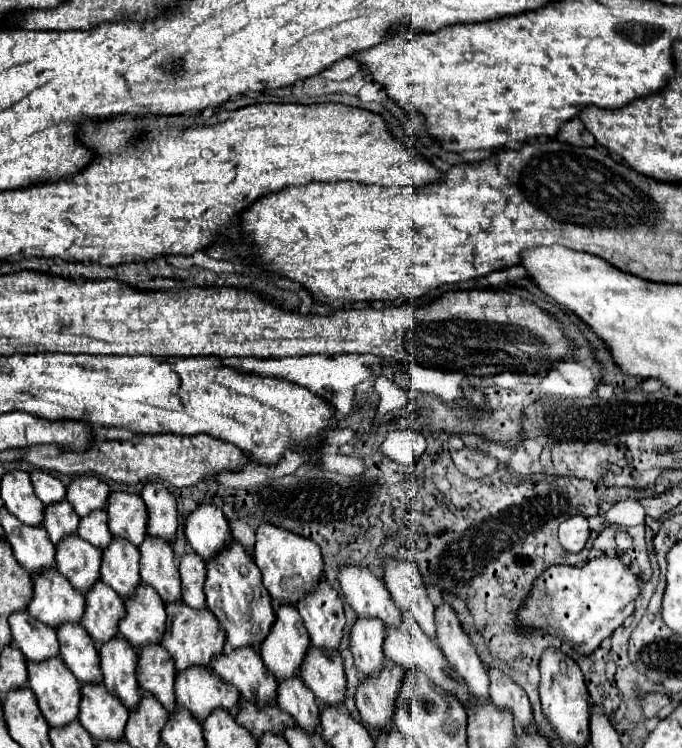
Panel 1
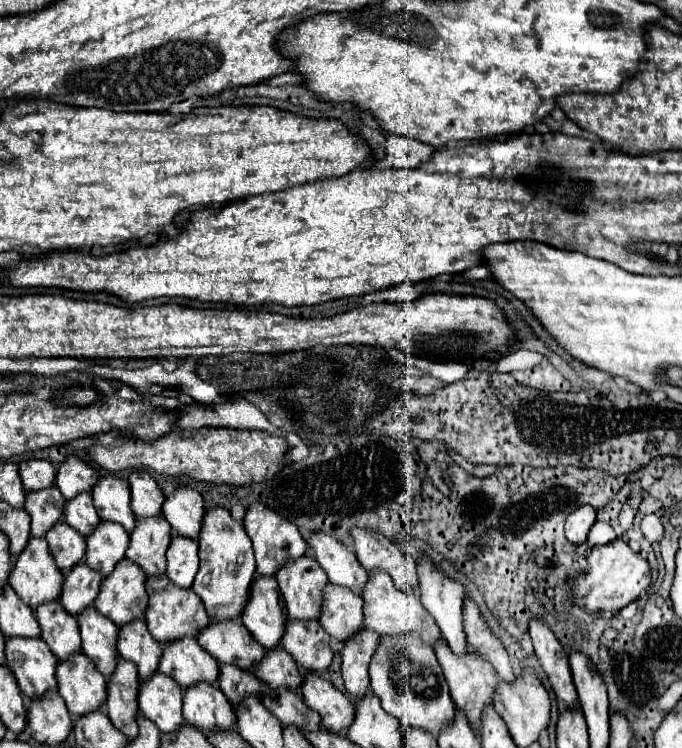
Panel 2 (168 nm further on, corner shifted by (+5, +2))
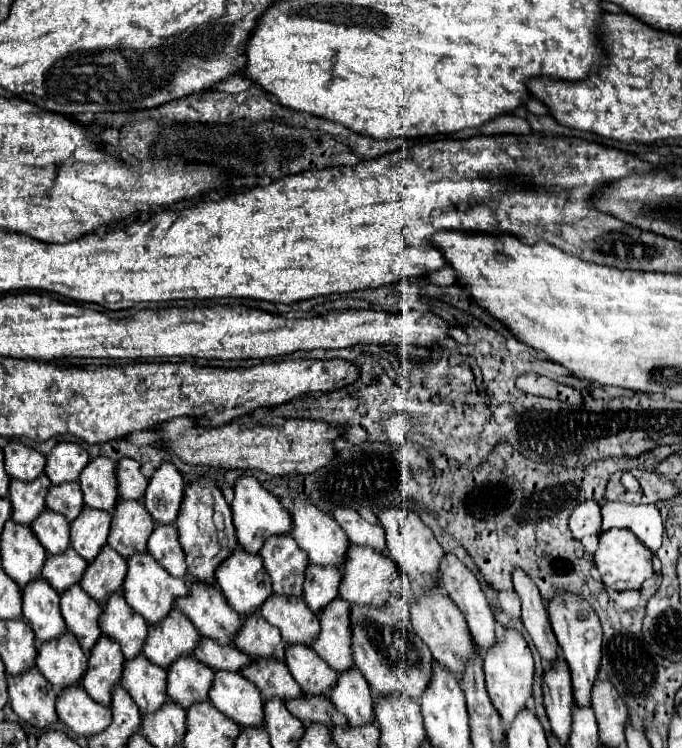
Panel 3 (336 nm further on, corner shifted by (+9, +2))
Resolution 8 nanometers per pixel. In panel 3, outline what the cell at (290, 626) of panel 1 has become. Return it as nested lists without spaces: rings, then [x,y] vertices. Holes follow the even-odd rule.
[[[237,548],[237,554],[217,570],[217,582],[223,590],[229,606],[241,616],[253,616],[263,602],[273,594],[271,576],[263,566],[263,560]]]

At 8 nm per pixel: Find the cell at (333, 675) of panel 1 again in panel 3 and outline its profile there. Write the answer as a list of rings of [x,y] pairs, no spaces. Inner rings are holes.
[[[273,594],[273,598],[261,606],[261,616],[279,628],[285,644],[311,646],[321,632],[319,618],[305,606],[303,598],[279,598]]]

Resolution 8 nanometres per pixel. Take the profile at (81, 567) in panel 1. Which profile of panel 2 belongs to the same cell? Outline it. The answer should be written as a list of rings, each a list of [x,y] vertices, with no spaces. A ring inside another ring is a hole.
[[[67,522],[51,526],[51,530],[45,534],[45,540],[49,542],[49,550],[61,570],[71,570],[85,558],[85,538]]]

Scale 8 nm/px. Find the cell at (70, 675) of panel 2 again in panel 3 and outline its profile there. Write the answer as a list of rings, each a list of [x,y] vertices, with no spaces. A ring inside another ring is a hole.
[[[73,634],[45,642],[37,650],[39,672],[55,686],[57,692],[79,686],[87,672],[87,656]]]

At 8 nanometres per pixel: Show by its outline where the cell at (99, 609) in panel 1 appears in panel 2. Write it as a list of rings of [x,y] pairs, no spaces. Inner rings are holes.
[[[79,562],[79,566],[73,566],[73,570],[65,572],[65,586],[59,598],[65,610],[77,616],[87,606],[91,606],[99,594],[101,580],[103,578],[93,572],[85,562]]]

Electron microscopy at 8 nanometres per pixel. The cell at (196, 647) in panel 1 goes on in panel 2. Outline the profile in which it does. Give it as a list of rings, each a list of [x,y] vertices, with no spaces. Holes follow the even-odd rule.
[[[167,576],[147,578],[145,590],[149,596],[149,604],[145,610],[145,622],[157,642],[167,644],[167,642],[179,640],[183,636],[197,636],[197,632],[209,624],[209,616],[205,612],[201,598],[197,598],[197,594],[193,594],[193,590],[173,586],[173,582],[169,582]]]

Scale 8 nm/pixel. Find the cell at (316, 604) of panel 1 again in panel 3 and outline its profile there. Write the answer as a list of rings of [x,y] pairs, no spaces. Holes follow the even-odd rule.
[[[273,536],[261,550],[263,564],[273,580],[273,590],[279,596],[303,596],[307,554],[291,536]]]

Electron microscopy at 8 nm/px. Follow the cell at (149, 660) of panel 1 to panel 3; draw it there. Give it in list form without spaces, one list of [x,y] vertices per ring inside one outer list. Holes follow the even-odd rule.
[[[113,594],[103,606],[101,632],[119,642],[127,660],[133,660],[143,652],[147,630],[147,622],[125,602],[123,594]]]

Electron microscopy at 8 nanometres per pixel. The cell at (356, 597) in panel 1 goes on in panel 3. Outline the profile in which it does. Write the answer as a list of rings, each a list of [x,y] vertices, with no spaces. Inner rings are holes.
[[[297,498],[293,510],[293,540],[307,552],[317,566],[335,566],[343,570],[349,552],[349,540],[333,516],[321,514],[307,498]]]

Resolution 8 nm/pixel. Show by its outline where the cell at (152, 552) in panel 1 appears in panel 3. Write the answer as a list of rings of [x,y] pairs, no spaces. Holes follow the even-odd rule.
[[[119,500],[113,512],[107,544],[117,550],[123,558],[129,558],[135,552],[147,552],[149,534],[153,530],[155,522],[143,502]]]

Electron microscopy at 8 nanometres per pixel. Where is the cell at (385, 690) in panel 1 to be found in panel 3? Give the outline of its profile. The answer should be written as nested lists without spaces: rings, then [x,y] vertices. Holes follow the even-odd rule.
[[[337,602],[325,606],[325,612],[319,614],[321,622],[321,638],[317,638],[317,646],[311,646],[337,674],[343,674],[353,668],[353,632],[351,632],[351,606],[347,602]]]

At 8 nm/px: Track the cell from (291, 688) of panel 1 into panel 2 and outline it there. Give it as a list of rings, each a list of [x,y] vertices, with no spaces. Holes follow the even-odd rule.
[[[277,646],[277,650],[269,650],[267,656],[261,658],[255,676],[259,676],[273,690],[277,690],[279,686],[289,686],[291,690],[299,690],[303,682],[297,664],[293,662],[293,658],[289,658],[289,654],[285,654],[281,646]]]

